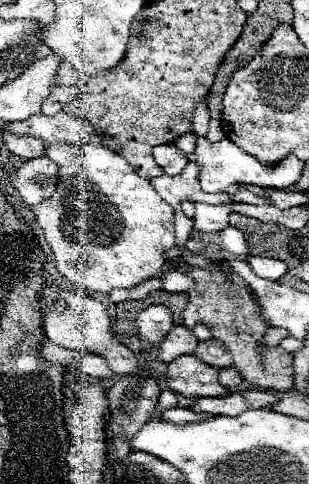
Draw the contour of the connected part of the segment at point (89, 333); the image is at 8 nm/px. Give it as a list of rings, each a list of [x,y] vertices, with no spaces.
[[[60,291],[58,305],[62,305],[62,303],[68,305],[66,313],[50,311],[44,315],[44,331],[52,343],[56,343],[58,347],[64,347],[64,349],[76,349],[76,351],[82,349],[82,351],[90,351],[100,357],[106,357],[110,369],[116,375],[128,375],[138,369],[138,361],[136,361],[134,353],[126,345],[116,341],[116,333],[112,331],[108,311],[100,301],[96,301],[94,297],[90,297],[84,291],[80,291],[80,293],[78,291]]]

